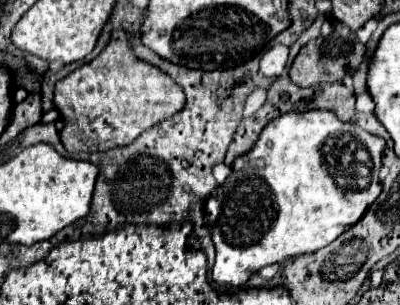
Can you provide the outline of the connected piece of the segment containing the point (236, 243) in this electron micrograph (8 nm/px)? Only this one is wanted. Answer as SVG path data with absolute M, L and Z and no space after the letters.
M330 111L284 113L270 121L260 133L254 149L238 157L224 185L206 201L206 225L216 245L216 263L212 279L218 285L242 287L254 273L272 263L294 259L304 253L316 253L340 237L350 225L362 219L382 191L378 171L384 141L360 129L356 123L342 123Z

